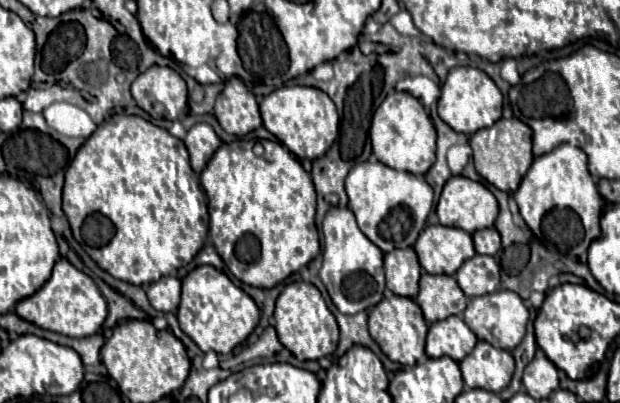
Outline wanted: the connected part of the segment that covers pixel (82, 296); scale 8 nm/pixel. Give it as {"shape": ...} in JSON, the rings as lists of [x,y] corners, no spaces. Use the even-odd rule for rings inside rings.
{"shape":[[[60,258],[54,264],[50,280],[36,294],[16,304],[16,314],[38,328],[72,338],[84,338],[100,330],[108,316],[108,306],[104,306],[104,298],[100,298],[100,290],[92,282],[92,278],[74,268],[66,258]]]}

